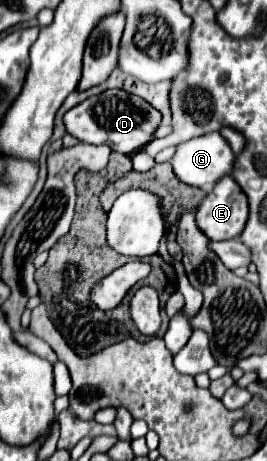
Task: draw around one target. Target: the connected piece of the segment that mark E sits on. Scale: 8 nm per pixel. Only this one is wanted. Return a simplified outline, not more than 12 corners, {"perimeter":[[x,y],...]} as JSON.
{"perimeter":[[224,175],[202,199],[196,223],[210,241],[240,235],[248,199]]}

